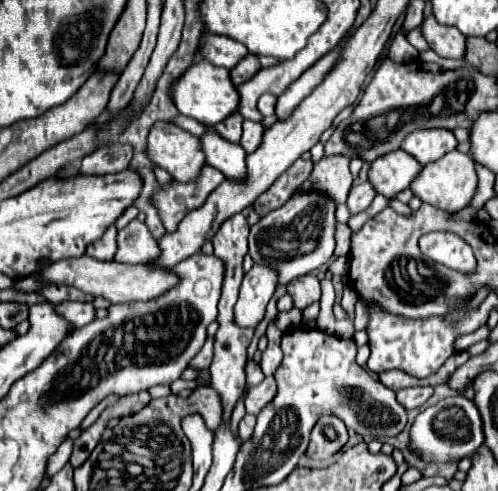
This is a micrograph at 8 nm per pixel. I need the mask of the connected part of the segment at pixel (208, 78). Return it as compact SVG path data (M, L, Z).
M197 59L195 63L191 63L185 75L173 81L173 85L169 87L169 97L173 99L179 113L197 119L203 125L217 125L227 115L231 115L239 103L239 95L229 79L229 71L225 71L225 67L213 67L205 59Z

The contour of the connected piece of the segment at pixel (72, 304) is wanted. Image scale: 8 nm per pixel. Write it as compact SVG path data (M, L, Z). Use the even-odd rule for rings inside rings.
M61 301L55 303L55 311L67 321L73 323L73 327L83 327L95 319L95 309L91 303L83 301Z

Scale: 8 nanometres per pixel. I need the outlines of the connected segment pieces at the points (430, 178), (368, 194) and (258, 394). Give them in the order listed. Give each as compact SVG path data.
M449 151L449 155L441 157L435 163L429 163L423 167L423 171L417 175L417 179L411 183L411 191L425 203L433 207L441 207L441 211L457 213L465 209L475 191L477 191L477 173L475 173L475 163L469 153L459 153L459 151Z
M369 181L361 183L361 185L353 185L351 193L349 193L349 199L347 199L351 215L367 209L371 205L371 201L375 199L375 195L377 195L377 191L373 191L373 185Z
M265 377L257 387L249 387L247 397L245 397L247 413L257 415L275 397L275 391L277 391L277 387L275 387L273 377Z

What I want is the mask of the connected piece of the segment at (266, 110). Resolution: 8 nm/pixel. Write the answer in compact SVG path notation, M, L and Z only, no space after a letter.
M261 95L259 103L257 103L257 109L261 111L261 115L273 115L275 113L275 101L277 101L275 95Z

